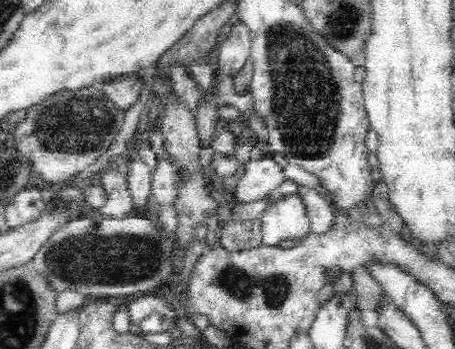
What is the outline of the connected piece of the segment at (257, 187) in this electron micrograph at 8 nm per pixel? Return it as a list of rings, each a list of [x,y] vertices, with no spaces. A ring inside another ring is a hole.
[[[265,150],[265,156],[259,160],[249,160],[243,168],[239,186],[235,188],[237,202],[255,202],[271,196],[275,188],[285,182],[285,170],[273,160],[273,154]]]

